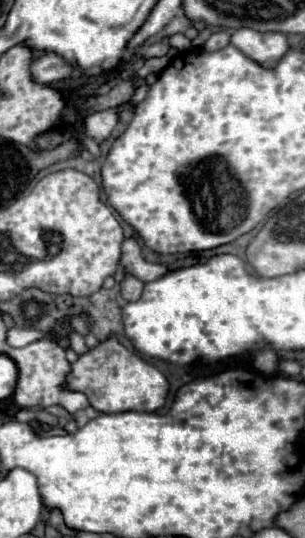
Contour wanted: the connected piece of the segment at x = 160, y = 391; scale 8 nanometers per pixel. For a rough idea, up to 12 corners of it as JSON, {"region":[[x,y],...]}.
{"region":[[110,338],[82,354],[70,390],[98,412],[156,412],[168,380]]}

